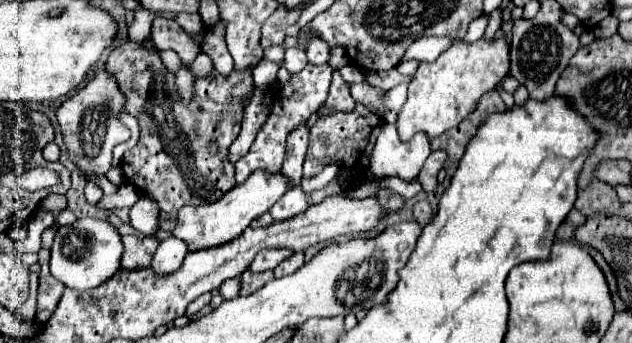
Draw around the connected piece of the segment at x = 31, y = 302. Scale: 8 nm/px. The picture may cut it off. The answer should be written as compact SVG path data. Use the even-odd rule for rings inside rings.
M32 268L30 270L30 288L29 288L29 296L17 310L16 314L18 317L24 320L34 320L36 309L37 309L37 291L38 291L38 270L36 268Z

